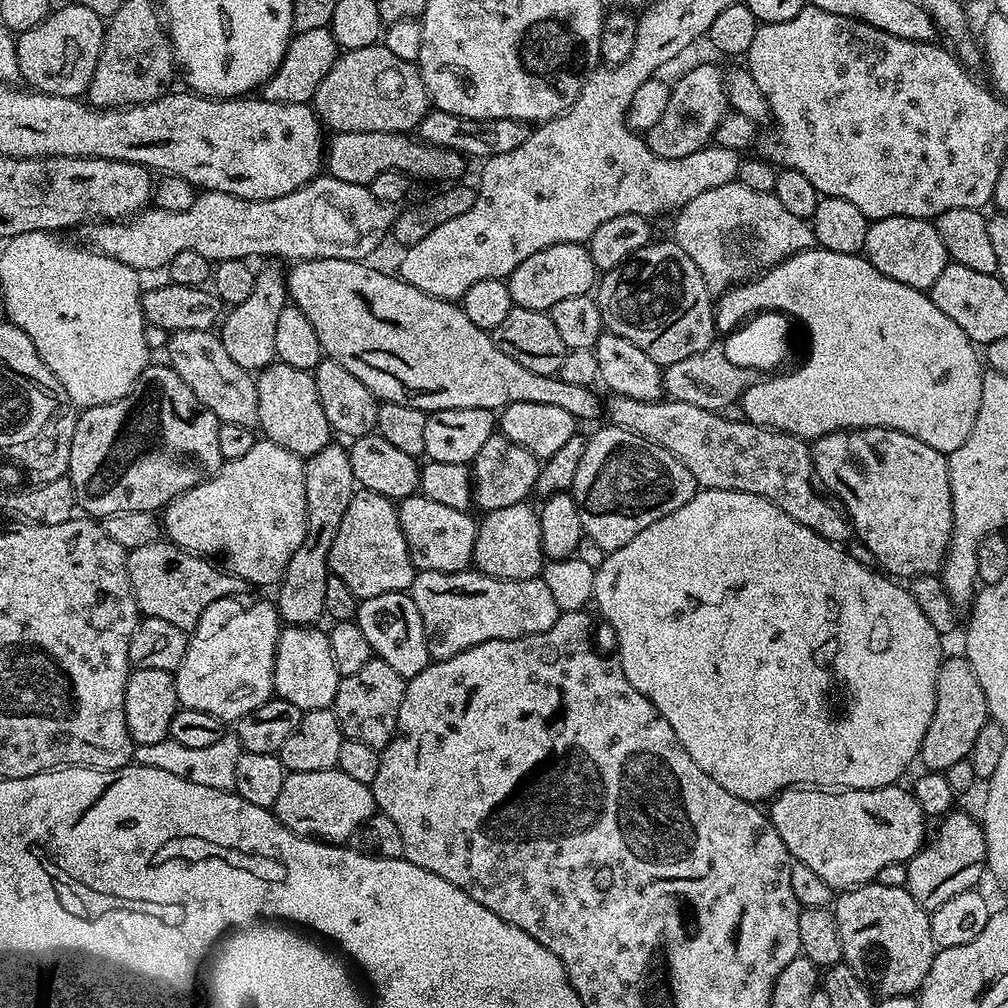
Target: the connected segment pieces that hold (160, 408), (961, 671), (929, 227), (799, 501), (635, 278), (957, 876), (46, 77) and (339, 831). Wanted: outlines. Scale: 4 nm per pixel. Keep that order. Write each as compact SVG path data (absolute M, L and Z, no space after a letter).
M149 363L148 367L142 370L142 374L134 382L134 386L125 396L109 404L85 408L76 417L74 442L70 442L70 462L68 463L67 477L74 486L74 494L76 495L76 503L79 511L92 518L105 518L107 516L116 515L122 511L148 511L155 514L159 513L161 510L167 508L168 504L175 496L181 496L186 490L190 490L194 486L204 483L208 477L214 476L220 471L221 464L225 463L222 450L218 450L218 430L220 426L221 423L218 417L196 397L194 390L190 390L190 386L186 386L186 382L182 382L180 375L178 375L171 366L167 363Z
M960 654L949 660L947 657L938 670L934 714L922 738L919 763L924 763L923 767L927 771L943 773L954 766L954 762L966 760L974 746L974 738L978 738L978 730L982 730L989 720L986 694L982 694L982 686L978 686L978 678L968 659Z
M891 216L873 220L868 225L863 255L886 278L902 282L911 288L930 290L938 282L938 274L949 264L948 251L938 238L938 230L932 220L919 220L905 216Z
M615 394L607 398L606 420L608 416L609 425L630 430L677 456L701 489L758 494L774 502L782 514L790 514L796 524L814 530L814 534L832 544L844 546L848 539L853 539L852 522L847 512L818 487L811 447L799 436L789 436L787 432L764 428L760 424L749 424L743 418L727 420L720 412L702 410L702 406L690 402L667 398L638 402L638 398Z
M671 239L658 240L641 248L638 259L624 260L616 268L603 273L594 289L594 299L607 331L634 342L638 350L650 354L655 364L667 366L682 362L682 358L690 358L690 354L698 354L711 346L717 339L718 325L713 293L708 291L698 266L690 262L690 254L686 254L686 250L682 250L682 246L678 246Z
M953 810L939 821L940 829L936 837L929 839L923 848L918 849L912 859L907 861L906 887L909 894L929 910L950 902L963 892L971 892L977 887L983 876L986 876L988 851L981 821L964 812Z
M72 2L57 12L56 9L49 11L47 18L38 22L34 30L26 30L16 36L20 80L29 89L51 96L83 97L102 54L105 27L105 17L79 2Z
M331 768L287 773L274 811L281 822L299 836L321 842L346 842L356 827L377 811L377 807L369 785Z

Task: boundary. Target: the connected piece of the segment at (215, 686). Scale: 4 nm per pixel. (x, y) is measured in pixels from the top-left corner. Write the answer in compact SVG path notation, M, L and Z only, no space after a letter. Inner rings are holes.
M244 595L227 596L210 602L210 606L202 610L202 618L198 618L196 627L191 629L186 658L182 658L174 673L180 708L202 710L206 714L214 714L219 720L235 722L241 716L250 714L250 710L273 699L272 675L282 621L271 599L255 600L252 596Z

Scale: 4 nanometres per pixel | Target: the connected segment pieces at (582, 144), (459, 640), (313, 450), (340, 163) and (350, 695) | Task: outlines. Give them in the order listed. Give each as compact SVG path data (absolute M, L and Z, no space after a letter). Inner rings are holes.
M620 64L597 67L585 79L578 98L562 115L555 116L553 120L543 121L539 126L533 127L528 133L526 142L522 142L522 146L510 150L510 154L489 156L483 161L484 169L480 172L480 184L478 183L476 188L474 206L470 206L470 210L466 210L466 214L458 214L458 218L450 218L450 222L442 222L442 226L434 226L434 230L430 230L430 234L426 234L426 238L422 238L422 242L407 245L403 249L404 257L401 258L400 269L398 269L400 279L434 298L456 302L464 297L466 290L470 290L470 286L474 286L474 282L482 282L486 278L504 280L519 264L526 262L526 258L530 258L530 254L538 254L538 250L546 250L546 246L584 244L594 234L594 230L598 230L598 226L602 226L602 222L606 222L610 218L618 218L618 214L642 214L649 218L655 218L659 212L670 211L669 213L671 213L673 210L679 210L682 206L686 206L686 202L698 198L698 194L706 194L706 190L714 190L714 186L726 186L736 180L736 170L740 166L741 157L735 151L719 146L709 146L698 149L694 154L686 154L686 158L667 160L648 149L647 143L642 142L641 137L628 127L627 119L628 107L624 104L624 68Z
M475 570L463 572L422 572L417 571L412 579L410 595L418 614L422 614L422 626L428 639L428 655L433 661L445 660L454 654L464 652L482 642L491 640L513 640L550 630L559 618L558 602L550 595L550 589L542 578L535 580L499 580Z
M273 362L255 377L258 390L258 428L263 439L274 442L295 456L307 458L318 454L333 439L334 433L326 422L322 402L318 400L318 386L312 372Z
M338 132L327 141L326 144L326 172L327 175L338 178L342 182L351 184L371 185L378 174L393 168L395 172L404 172L409 178L416 176L420 180L444 180L440 182L456 182L461 179L464 172L465 157L459 152L449 148L439 148L433 144L425 144L419 138L413 138L411 135L402 132Z
M373 658L358 670L358 674L341 676L332 711L336 713L345 740L366 742L366 746L382 750L396 735L398 710L404 697L405 677L400 676L386 662Z

